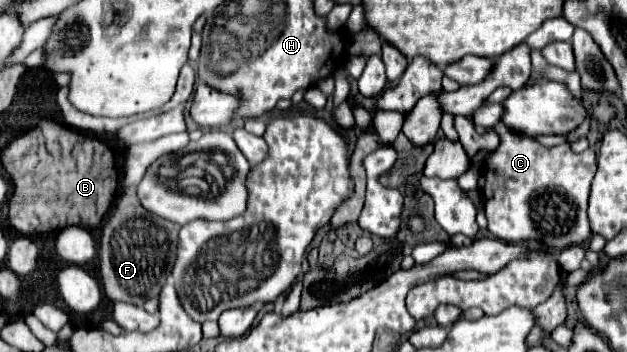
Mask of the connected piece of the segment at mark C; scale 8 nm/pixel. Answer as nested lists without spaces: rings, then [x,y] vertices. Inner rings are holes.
[[[497,123],[495,129],[501,143],[483,167],[487,229],[503,241],[539,241],[559,251],[587,241],[593,235],[587,219],[589,185],[597,169],[593,149],[573,153],[569,143],[543,147],[535,139],[515,133],[503,123]]]

